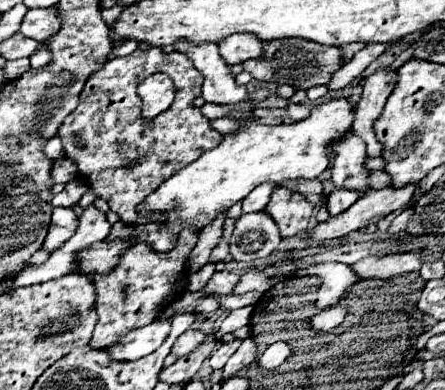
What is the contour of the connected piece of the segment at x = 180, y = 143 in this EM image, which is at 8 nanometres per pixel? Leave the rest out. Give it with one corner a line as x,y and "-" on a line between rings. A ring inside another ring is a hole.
149,48
145,52
135,50
129,56
107,60
101,70
91,74
81,90
77,108
59,126
57,134
63,142
65,156
77,164
79,178
109,204
123,224
135,224
139,218
157,220
161,216
159,212
141,216
137,206
185,164
191,164
201,154
221,144
223,136
211,126
211,120
193,106
193,100
201,96
201,84
201,72
195,70
183,54
165,54
161,48
-
157,72
165,72
175,82
175,100
159,116
143,118
137,86
145,76
-
75,132
83,136
83,148
73,144

